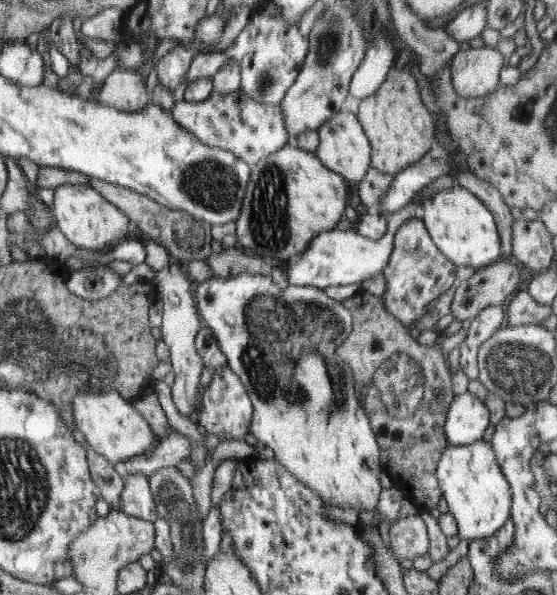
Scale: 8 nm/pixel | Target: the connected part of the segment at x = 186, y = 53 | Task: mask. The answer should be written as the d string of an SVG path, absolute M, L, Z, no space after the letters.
M182 45L172 48L157 62L158 83L174 91L175 87L184 83L189 63L192 61L192 52Z

